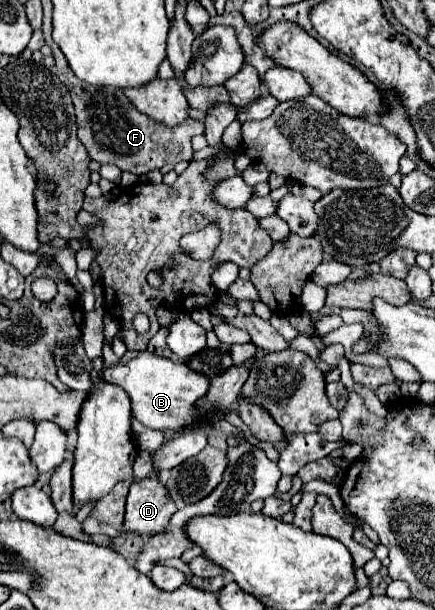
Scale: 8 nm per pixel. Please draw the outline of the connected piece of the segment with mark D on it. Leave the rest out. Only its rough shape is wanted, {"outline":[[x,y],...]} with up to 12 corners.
{"outline":[[158,476],[132,482],[126,532],[148,538],[176,510]]}

